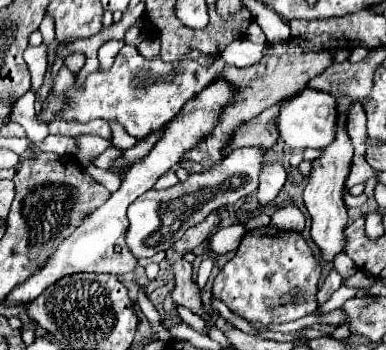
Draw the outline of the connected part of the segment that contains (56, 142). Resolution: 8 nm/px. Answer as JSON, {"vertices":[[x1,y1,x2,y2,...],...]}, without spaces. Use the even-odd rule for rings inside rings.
{"vertices":[[48,135,42,143,40,143,42,151,54,151,58,155,74,155,76,153,76,143,72,137,56,137,56,135]]}

